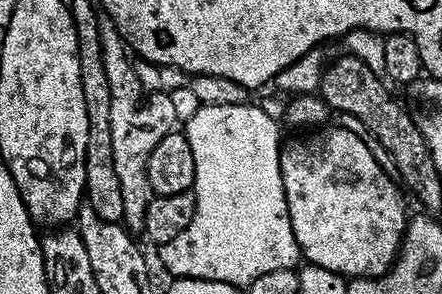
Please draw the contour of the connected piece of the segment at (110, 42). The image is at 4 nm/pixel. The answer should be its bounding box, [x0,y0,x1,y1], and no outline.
[98,18,179,234]

